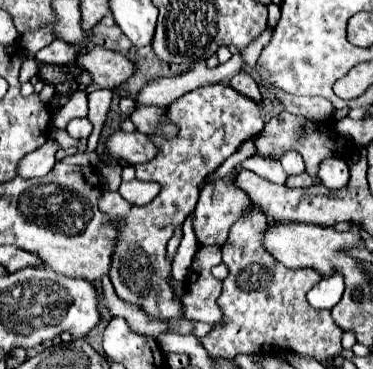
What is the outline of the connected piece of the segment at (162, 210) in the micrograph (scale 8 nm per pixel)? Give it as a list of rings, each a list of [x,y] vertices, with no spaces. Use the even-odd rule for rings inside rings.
[[[220,83],[190,91],[168,107],[170,121],[174,121],[180,129],[178,137],[168,141],[152,137],[162,151],[152,161],[134,165],[137,179],[154,181],[162,187],[158,197],[144,207],[136,207],[128,205],[128,201],[118,193],[104,191],[100,209],[110,217],[124,217],[110,267],[110,281],[122,301],[144,309],[144,313],[152,319],[168,321],[184,317],[180,297],[176,297],[174,287],[170,285],[172,267],[166,257],[166,243],[172,237],[174,227],[182,225],[194,211],[206,177],[212,175],[232,153],[236,153],[246,139],[264,129],[262,113],[262,103],[254,103],[232,87]]]

